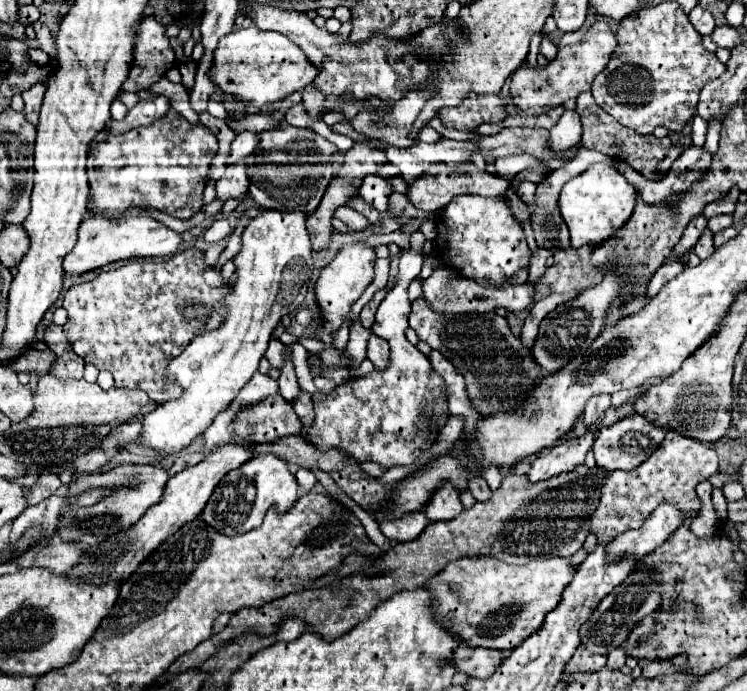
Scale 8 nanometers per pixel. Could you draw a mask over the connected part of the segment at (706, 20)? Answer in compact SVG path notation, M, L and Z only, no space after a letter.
M695 6L689 14L689 20L691 24L695 26L695 30L701 34L701 36L709 36L715 28L715 18L711 16L711 12L707 12L705 8L701 6Z

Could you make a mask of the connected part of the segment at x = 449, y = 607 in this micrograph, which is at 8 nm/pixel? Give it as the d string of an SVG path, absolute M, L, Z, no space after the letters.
M473 556L459 558L451 562L441 574L433 576L433 582L427 582L427 588L433 588L437 596L437 616L441 616L441 624L449 628L449 632L457 632L467 646L483 646L483 648L515 648L523 644L533 632L537 632L547 612L551 612L563 594L563 588L573 580L577 566L571 564L571 558L547 558L547 560L531 560L525 566L507 564L495 556Z

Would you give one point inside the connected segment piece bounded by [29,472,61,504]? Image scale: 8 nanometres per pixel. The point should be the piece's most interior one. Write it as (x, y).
(48, 482)

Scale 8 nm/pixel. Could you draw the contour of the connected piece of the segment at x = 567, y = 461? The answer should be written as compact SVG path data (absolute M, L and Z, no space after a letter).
M573 438L557 444L555 448L547 450L531 464L531 472L527 474L529 480L539 482L539 480L557 476L561 472L573 470L577 464L585 462L585 454L591 446L593 444L589 444L589 440L581 440L581 438Z

